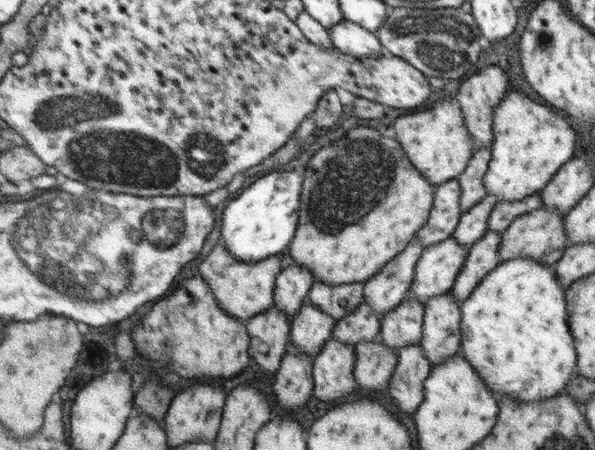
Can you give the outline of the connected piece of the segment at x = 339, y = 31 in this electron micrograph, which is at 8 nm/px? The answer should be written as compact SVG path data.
M343 19L328 30L330 39L341 52L363 58L379 58L386 51L376 33Z

